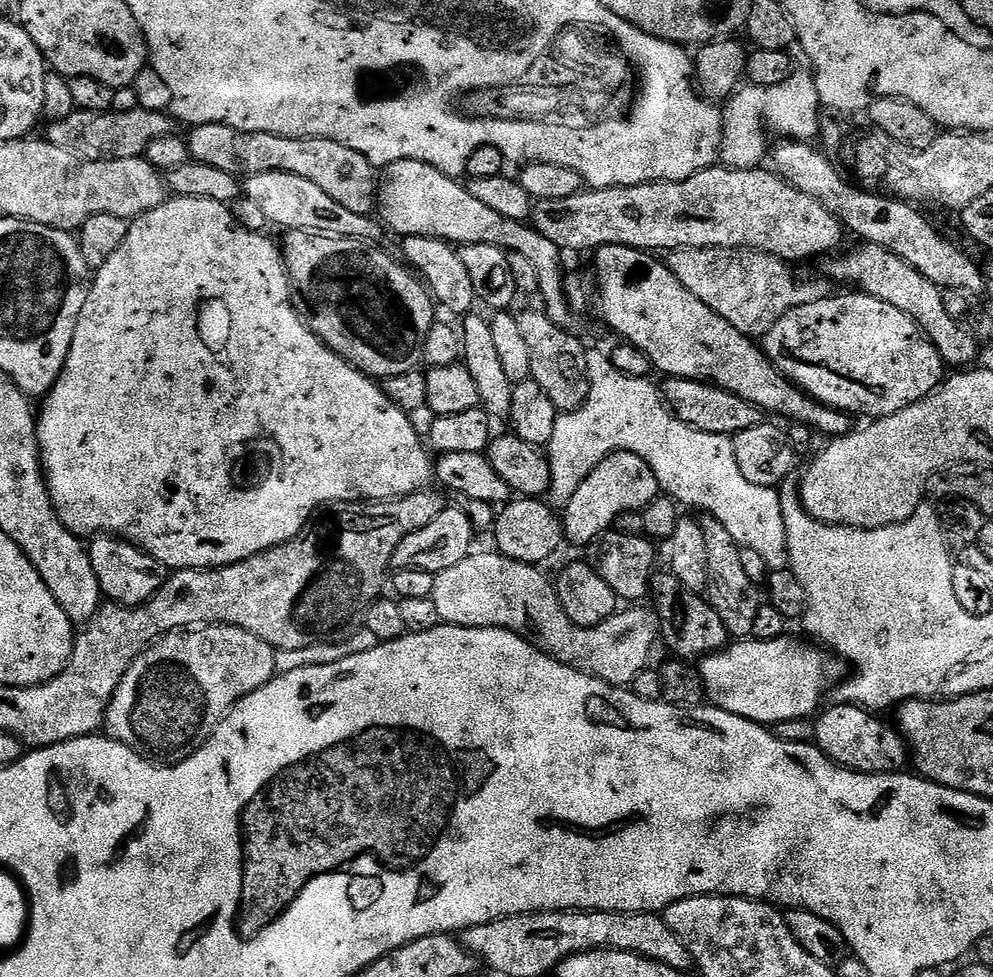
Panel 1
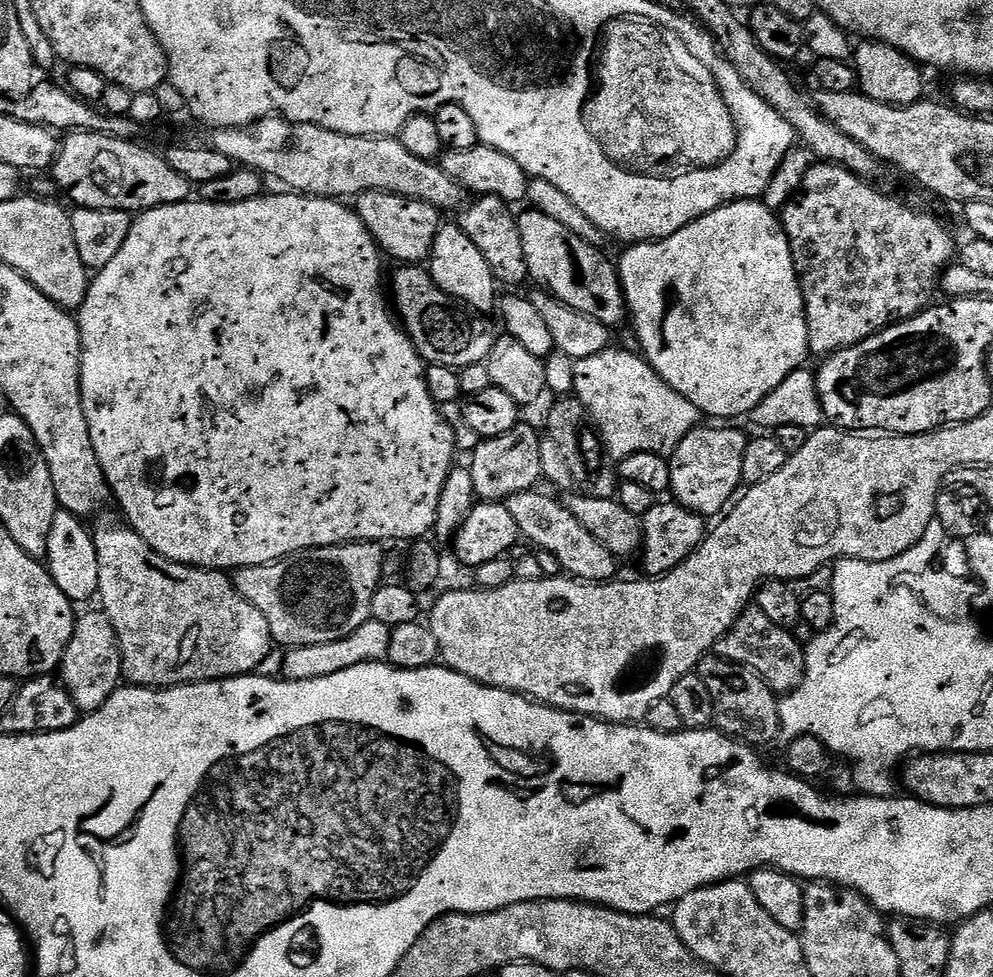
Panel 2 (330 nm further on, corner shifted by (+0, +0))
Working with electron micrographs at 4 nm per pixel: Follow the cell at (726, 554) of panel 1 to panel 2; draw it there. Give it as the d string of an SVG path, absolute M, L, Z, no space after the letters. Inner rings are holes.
M749 606L734 622L732 629L716 643L714 652L730 662L754 670L772 687L773 692L787 694L796 689L804 677L804 650L805 645L799 644L789 629L774 626L762 610Z

